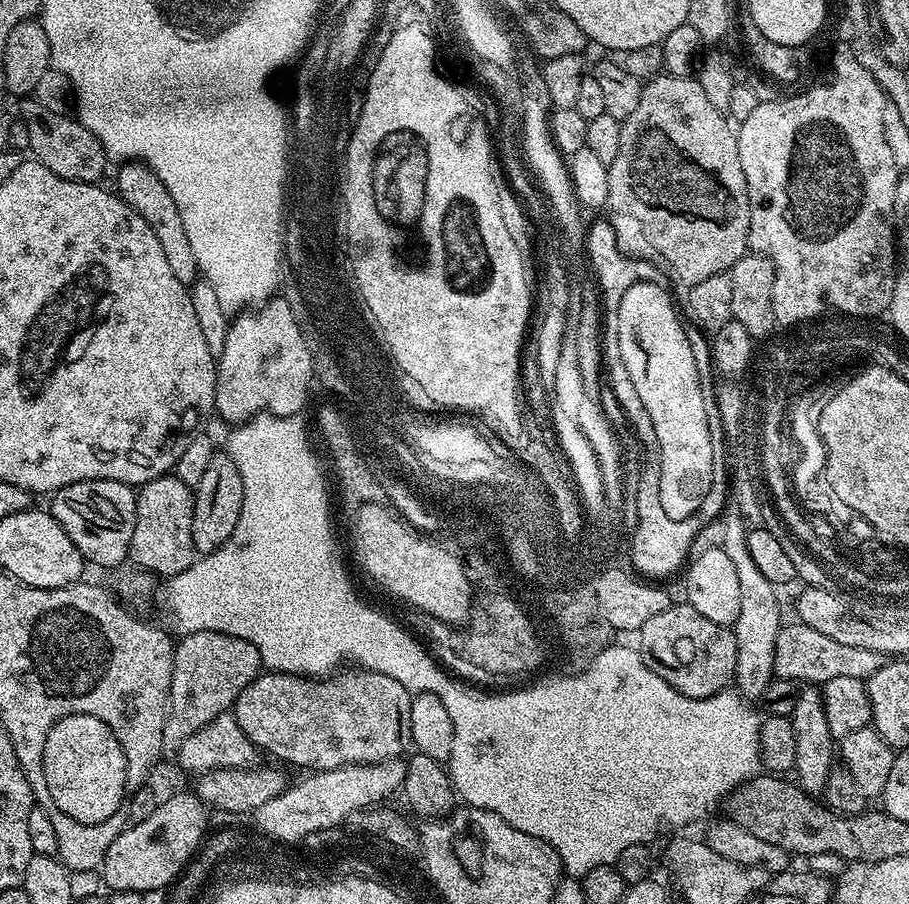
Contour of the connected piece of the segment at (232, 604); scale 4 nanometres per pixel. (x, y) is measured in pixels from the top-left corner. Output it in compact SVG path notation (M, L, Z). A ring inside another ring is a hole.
M261 412L245 420L243 424L235 425L228 436L226 451L228 456L238 466L238 474L242 474L242 514L238 518L238 526L234 526L234 534L226 538L226 542L218 550L201 555L195 561L196 572L204 572L204 630L214 630L234 638L242 638L250 642L258 650L260 663L265 669L273 672L293 672L295 676L309 678L323 678L335 671L345 662L368 668L371 672L381 672L406 686L410 693L432 692L442 700L442 706L452 708L450 722L454 722L454 746L452 756L446 761L448 775L452 777L452 787L459 799L469 808L481 808L498 814L514 830L522 830L522 834L530 834L542 842L549 844L557 854L563 871L572 878L582 878L594 866L603 864L615 865L616 859L626 846L635 843L648 844L651 836L663 826L668 824L692 824L695 820L703 818L707 812L716 808L716 803L723 801L728 793L733 792L740 784L751 780L761 771L760 762L760 722L761 717L746 703L743 696L732 690L725 690L714 694L705 700L691 700L678 690L674 690L654 670L642 662L639 651L632 648L614 648L607 646L601 649L587 665L585 672L577 676L573 674L560 674L555 677L553 684L537 688L531 685L528 691L517 696L500 697L499 699L484 700L483 697L469 696L464 688L456 688L456 682L445 679L437 673L436 668L429 664L427 653L429 649L418 639L410 638L409 633L392 620L387 620L380 612L367 608L356 597L348 576L344 573L344 564L336 557L336 544L334 539L334 520L328 517L328 488L324 485L324 476L320 473L320 464L312 453L312 444L308 441L308 432L300 421L299 415L274 416L271 412Z

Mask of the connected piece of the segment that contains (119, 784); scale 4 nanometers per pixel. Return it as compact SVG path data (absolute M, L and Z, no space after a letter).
M67 715L51 727L43 748L46 786L58 810L83 825L104 822L123 807L128 763L117 736L94 715Z

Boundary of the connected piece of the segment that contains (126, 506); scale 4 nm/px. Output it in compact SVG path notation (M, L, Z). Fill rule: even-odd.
M83 480L74 482L65 488L51 493L50 511L55 520L60 523L62 530L78 546L78 550L84 555L85 561L97 564L100 568L112 568L123 560L129 559L128 548L134 538L134 522L136 521L136 492L133 485L114 482L113 480Z

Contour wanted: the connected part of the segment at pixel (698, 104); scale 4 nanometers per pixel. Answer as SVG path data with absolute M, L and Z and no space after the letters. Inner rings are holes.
M661 74L654 79L647 81L642 90L642 98L638 98L638 107L634 110L634 114L630 114L630 118L623 120L620 125L618 155L614 158L614 162L608 165L608 203L606 205L606 218L614 226L614 234L618 238L618 246L627 256L635 256L638 260L648 260L665 277L669 276L674 283L681 284L681 289L687 290L694 286L698 286L698 282L703 282L706 278L714 278L714 274L727 273L734 266L734 262L738 262L738 258L742 258L749 251L748 231L750 230L750 198L748 197L748 187L746 186L746 174L742 174L742 158L738 158L738 142L736 141L736 137L737 133L734 131L729 117L711 105L709 100L706 99L706 90L702 90L699 79L693 78L692 76L670 76Z

